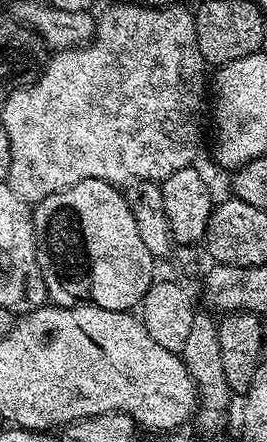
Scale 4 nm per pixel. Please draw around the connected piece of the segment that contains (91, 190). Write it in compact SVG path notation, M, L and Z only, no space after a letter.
M85 179L60 193L41 199L33 209L37 263L45 279L48 298L56 305L86 303L126 313L142 302L156 280L156 258L151 256L137 232L137 219L127 198L116 186L101 179Z

